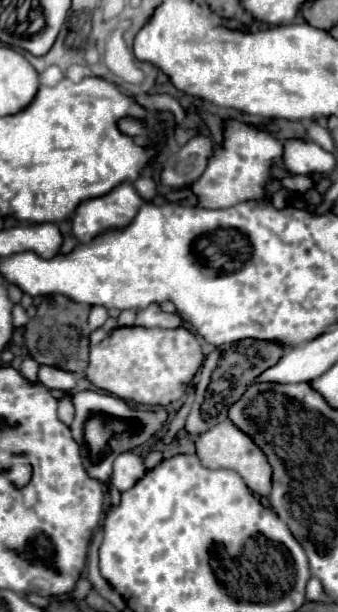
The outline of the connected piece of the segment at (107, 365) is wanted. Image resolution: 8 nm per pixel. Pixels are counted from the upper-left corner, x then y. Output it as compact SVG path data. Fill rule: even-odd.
M119 327L111 331L97 347L91 349L87 379L119 399L135 401L137 405L163 405L177 401L187 391L187 381L195 377L199 367L203 365L203 351L195 335L187 329L147 329L147 327Z

